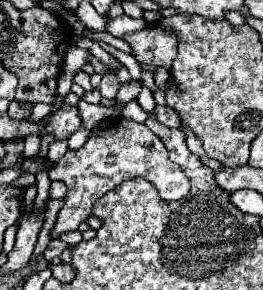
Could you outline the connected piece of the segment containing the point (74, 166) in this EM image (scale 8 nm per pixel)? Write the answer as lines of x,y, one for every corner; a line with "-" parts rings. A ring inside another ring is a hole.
108,118
98,122
82,148
68,150
54,164
54,168
50,170
50,178
62,180
68,188
64,206
58,212
58,220
52,230
52,238
76,230
82,222
88,220
94,202
126,180
144,178
152,182
158,188
158,194
164,202
180,200
190,192
190,182
186,174
180,170
180,166
170,162
160,138
154,132
150,132
144,124
126,118

